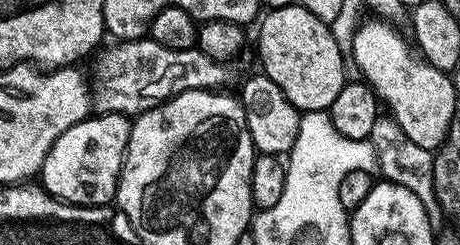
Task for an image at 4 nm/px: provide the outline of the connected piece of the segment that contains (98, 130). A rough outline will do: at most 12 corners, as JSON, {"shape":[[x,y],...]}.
{"shape":[[94,113],[60,133],[41,186],[113,204],[131,120]]}

